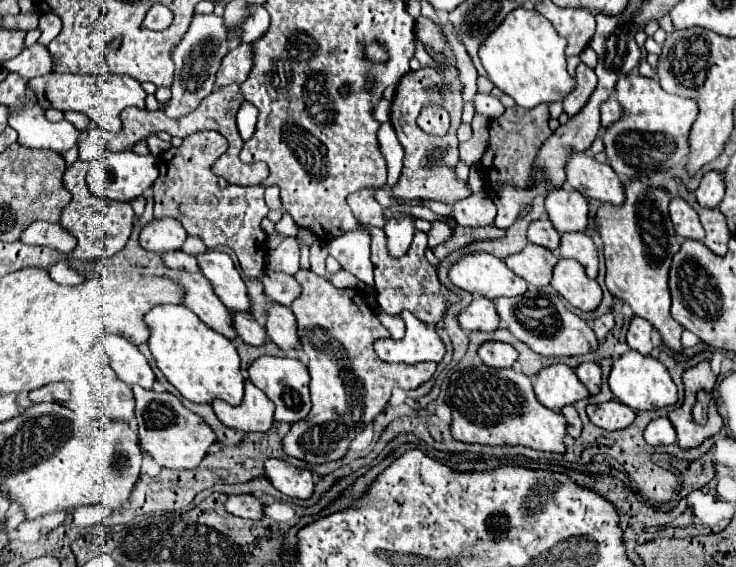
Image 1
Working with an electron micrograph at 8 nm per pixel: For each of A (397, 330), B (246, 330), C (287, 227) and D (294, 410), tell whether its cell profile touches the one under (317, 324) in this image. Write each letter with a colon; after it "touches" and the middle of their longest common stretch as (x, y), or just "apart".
A: touches (382, 324)
B: apart
C: apart
D: touches (309, 397)

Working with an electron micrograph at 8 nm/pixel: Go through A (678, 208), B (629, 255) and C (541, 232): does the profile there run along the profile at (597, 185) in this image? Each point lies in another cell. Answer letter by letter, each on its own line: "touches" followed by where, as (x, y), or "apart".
A: apart
B: touches (618, 204)
C: apart

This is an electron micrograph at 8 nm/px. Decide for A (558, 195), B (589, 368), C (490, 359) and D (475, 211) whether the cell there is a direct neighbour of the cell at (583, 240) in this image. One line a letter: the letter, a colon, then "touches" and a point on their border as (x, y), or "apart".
A: touches (572, 231)
B: apart
C: apart
D: apart

